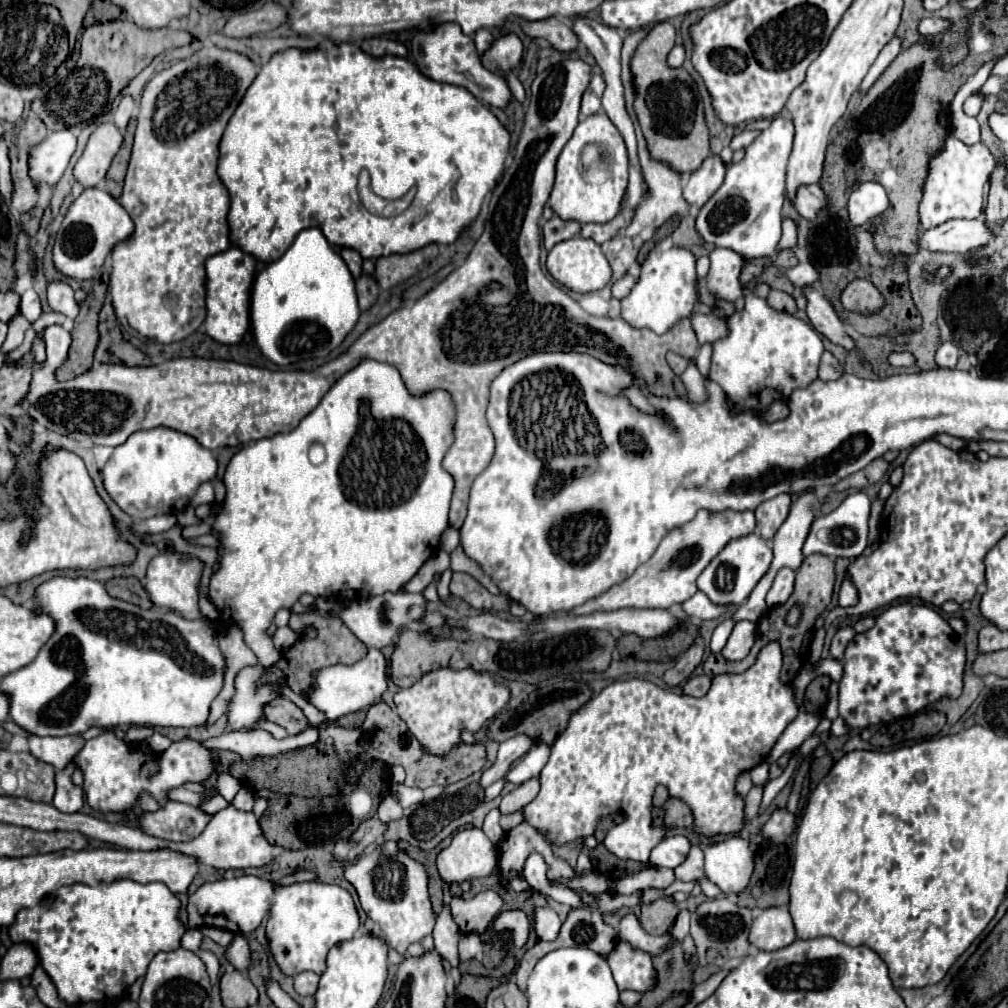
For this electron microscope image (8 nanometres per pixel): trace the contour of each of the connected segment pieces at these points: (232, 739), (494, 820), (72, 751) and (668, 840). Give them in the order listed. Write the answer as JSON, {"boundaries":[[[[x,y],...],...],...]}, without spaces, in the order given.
{"boundaries":[[[[251,729],[251,731],[233,731],[233,733],[225,733],[217,739],[207,739],[203,741],[203,745],[207,745],[209,749],[229,749],[239,753],[243,759],[253,759],[253,757],[273,757],[273,755],[281,755],[293,749],[301,749],[307,745],[317,743],[317,731],[309,729],[303,735],[291,735],[289,739],[277,741],[273,739],[267,731],[261,729]]],[[[493,809],[493,811],[489,811],[487,813],[487,817],[485,817],[485,823],[483,823],[483,832],[494,845],[498,845],[504,838],[505,832],[499,825],[499,809]]],[[[81,735],[77,737],[29,737],[29,747],[31,753],[49,763],[49,765],[59,765],[59,767],[67,767],[67,763],[71,763],[77,753],[83,749],[85,739]]],[[[675,835],[675,837],[665,837],[650,854],[650,866],[671,867],[675,869],[681,865],[691,849],[691,843],[687,837]]]]}

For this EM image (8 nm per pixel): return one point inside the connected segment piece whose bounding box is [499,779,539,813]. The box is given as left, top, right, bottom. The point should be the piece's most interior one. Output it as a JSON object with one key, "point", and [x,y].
{"point":[520,796]}

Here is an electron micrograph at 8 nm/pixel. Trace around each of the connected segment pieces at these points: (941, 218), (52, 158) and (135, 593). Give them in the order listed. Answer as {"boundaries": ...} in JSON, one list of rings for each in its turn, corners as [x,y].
{"boundaries":[[[[953,133],[945,137],[945,145],[929,159],[923,197],[919,201],[921,229],[933,229],[949,219],[975,219],[983,211],[983,185],[995,167],[993,153],[983,145],[965,145]]],[[[67,129],[49,133],[41,143],[33,145],[27,153],[31,181],[35,181],[37,187],[41,185],[55,187],[69,165],[75,145],[77,137]]],[[[117,577],[105,583],[105,589],[111,597],[121,601],[131,601],[133,605],[139,605],[141,609],[149,609],[151,601],[143,589],[143,585],[133,577]]]]}

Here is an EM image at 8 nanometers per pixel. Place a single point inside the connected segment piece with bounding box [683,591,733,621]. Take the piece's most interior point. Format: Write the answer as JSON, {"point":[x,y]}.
{"point":[699,606]}

